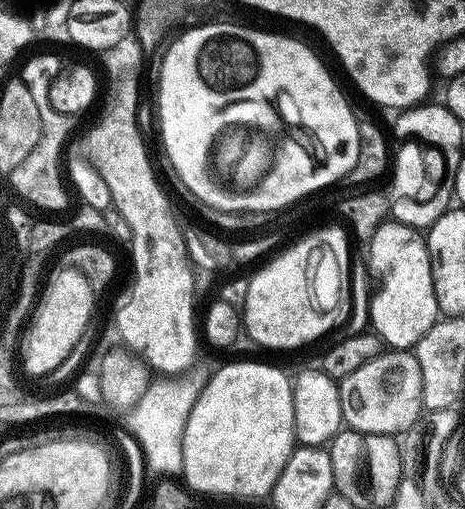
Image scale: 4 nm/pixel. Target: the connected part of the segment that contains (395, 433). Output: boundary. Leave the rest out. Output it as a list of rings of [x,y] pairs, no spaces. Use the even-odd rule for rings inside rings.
[[[401,351],[386,352],[384,357],[351,371],[336,382],[337,406],[341,425],[362,435],[385,435],[399,438],[419,420],[419,395],[416,394],[415,367]]]

